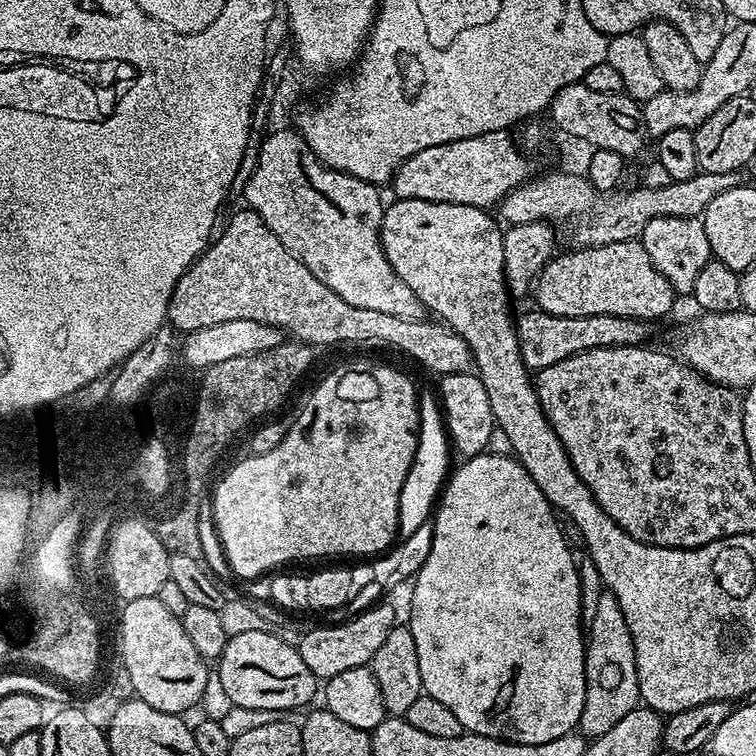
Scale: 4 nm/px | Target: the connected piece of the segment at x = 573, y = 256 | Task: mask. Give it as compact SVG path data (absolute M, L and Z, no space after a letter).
M639 239L610 242L597 248L577 247L575 251L553 255L540 272L534 285L535 307L539 311L559 316L610 314L656 322L678 300L678 293L656 272Z

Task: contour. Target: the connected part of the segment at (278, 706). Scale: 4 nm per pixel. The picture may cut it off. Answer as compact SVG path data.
M253 630L251 634L231 637L220 656L218 667L222 687L230 702L238 706L250 706L250 710L274 710L284 714L287 708L300 708L308 703L311 705L311 700L318 696L316 675L310 666L306 666L306 662L302 662L299 647L269 632Z

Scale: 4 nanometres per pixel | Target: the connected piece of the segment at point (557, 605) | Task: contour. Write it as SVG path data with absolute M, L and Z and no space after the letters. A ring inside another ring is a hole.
M481 454L469 456L463 463L464 465L456 473L453 471L447 477L446 483L443 485L442 495L438 500L440 509L437 510L436 508L434 512L434 515L436 514L436 517L434 517L434 546L430 546L430 558L426 558L426 562L420 567L420 571L416 573L414 583L411 585L411 587L413 586L412 609L408 612L406 627L414 634L414 646L418 646L418 670L422 673L423 695L434 698L438 702L442 702L442 706L448 707L458 717L458 722L462 722L465 733L474 736L489 736L495 740L509 740L512 744L554 742L554 738L562 738L566 733L573 731L579 725L583 703L586 699L586 670L584 669L586 632L583 627L580 629L580 572L576 569L576 560L572 557L571 550L568 549L568 540L564 537L564 532L560 529L559 522L556 521L557 513L542 494L542 490L538 490L538 482L534 482L534 478L530 478L530 474L521 466L519 460L511 455L495 456Z

